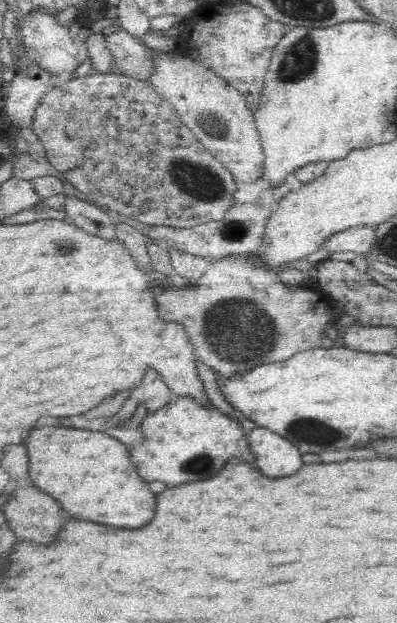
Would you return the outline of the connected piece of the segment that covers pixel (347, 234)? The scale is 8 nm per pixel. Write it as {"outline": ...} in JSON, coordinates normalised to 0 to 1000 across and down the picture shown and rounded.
{"outline":[[[904,361],[841,374],[811,393],[811,400],[834,404],[889,403],[919,409],[945,387],[947,361]]]}

